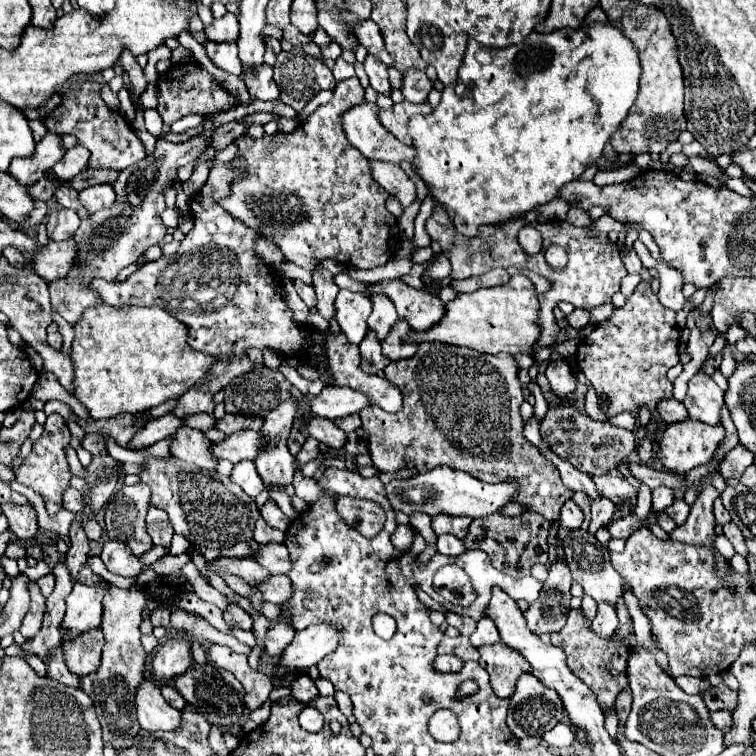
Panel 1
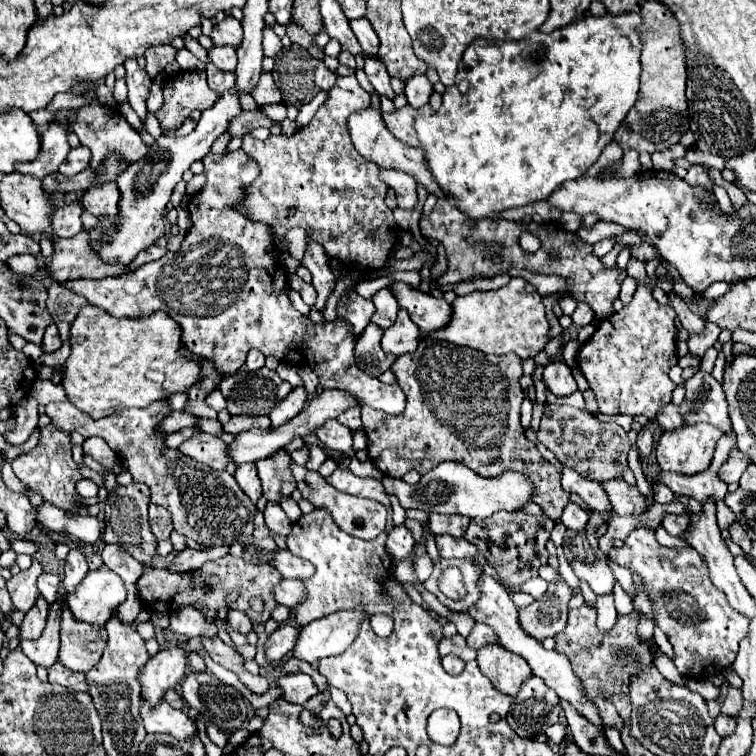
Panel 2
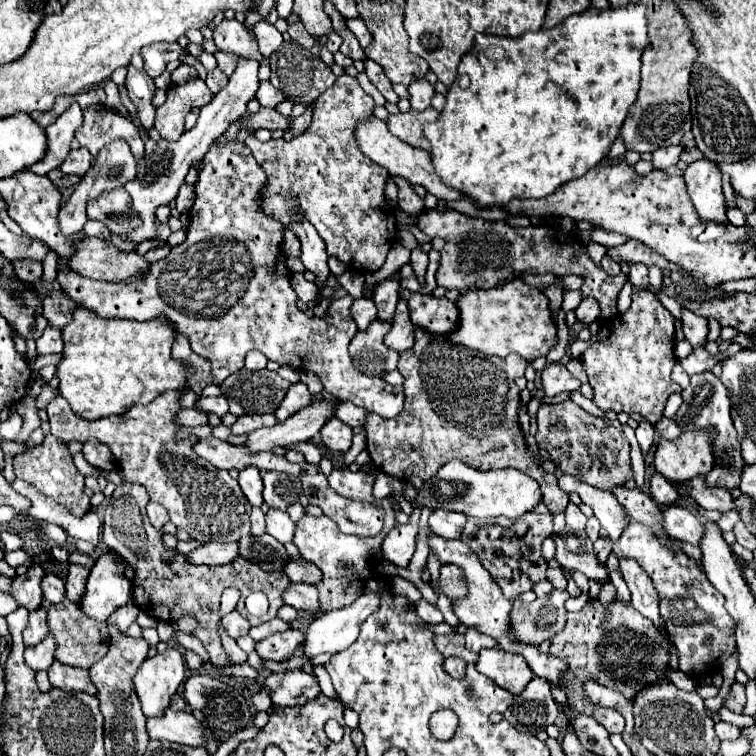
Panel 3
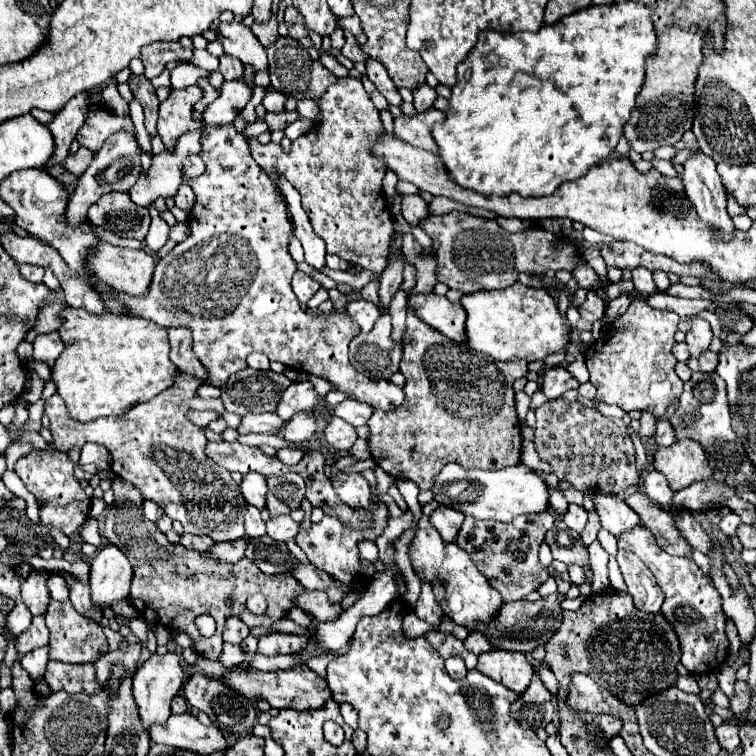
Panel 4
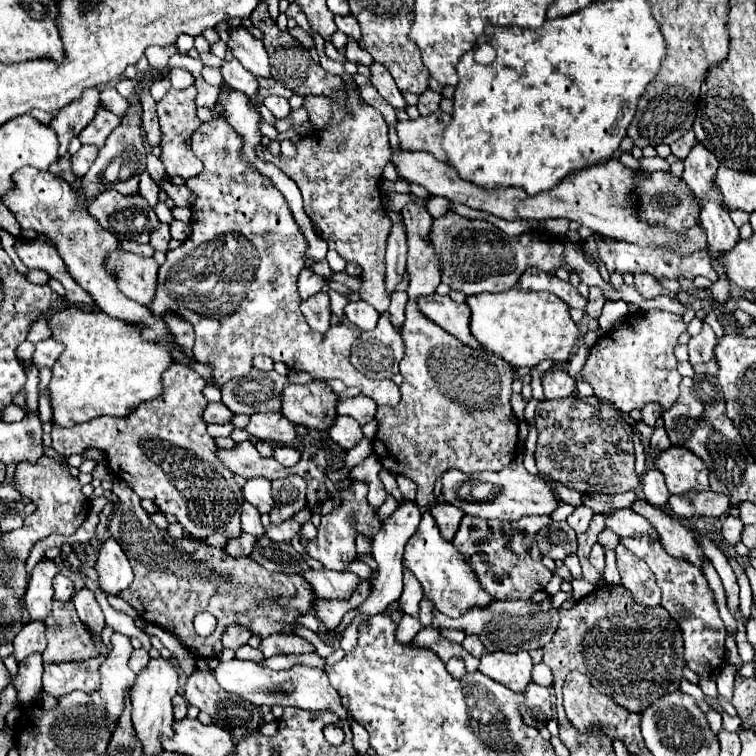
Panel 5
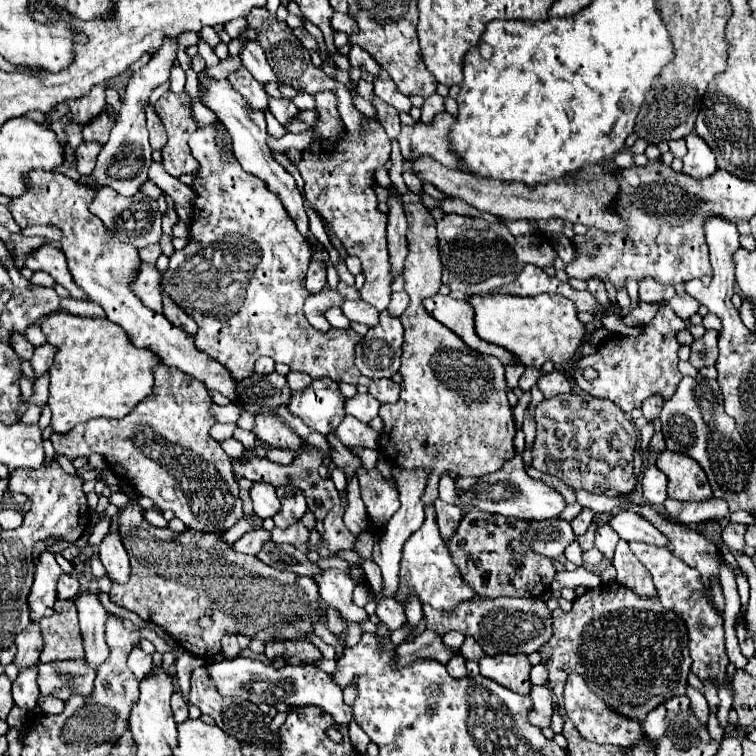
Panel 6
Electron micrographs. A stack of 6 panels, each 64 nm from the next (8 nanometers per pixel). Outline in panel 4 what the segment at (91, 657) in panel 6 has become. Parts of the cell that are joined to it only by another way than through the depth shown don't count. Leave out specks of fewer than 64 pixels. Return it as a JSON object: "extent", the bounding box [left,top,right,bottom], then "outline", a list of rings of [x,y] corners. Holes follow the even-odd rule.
{"extent":[70,580,102,622],"outline":[[[76,580],[76,582],[70,586],[70,602],[74,604],[74,608],[76,608],[82,616],[88,616],[90,620],[102,622],[102,612],[96,612],[96,608],[92,608],[92,598],[90,598],[88,586],[82,584],[80,580]]]}

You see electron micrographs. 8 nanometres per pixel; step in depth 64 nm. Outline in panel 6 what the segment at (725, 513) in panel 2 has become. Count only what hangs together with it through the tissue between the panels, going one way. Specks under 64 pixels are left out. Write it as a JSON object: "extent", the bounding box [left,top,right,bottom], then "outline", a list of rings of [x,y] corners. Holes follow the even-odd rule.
{"extent":[722,524,746,552],"outline":[[[728,524],[722,530],[722,540],[732,552],[744,552],[744,546],[746,546],[744,544],[744,532],[746,532],[744,524]]]}

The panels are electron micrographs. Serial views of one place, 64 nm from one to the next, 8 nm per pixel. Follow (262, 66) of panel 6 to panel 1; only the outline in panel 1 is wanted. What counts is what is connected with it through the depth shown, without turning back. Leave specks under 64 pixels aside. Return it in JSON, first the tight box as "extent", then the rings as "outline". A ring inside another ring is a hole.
{"extent":[204,12,240,42],"outline":[[[226,12],[222,18],[214,20],[210,28],[204,28],[204,34],[212,42],[236,42],[236,36],[240,32],[238,18],[232,12]]]}

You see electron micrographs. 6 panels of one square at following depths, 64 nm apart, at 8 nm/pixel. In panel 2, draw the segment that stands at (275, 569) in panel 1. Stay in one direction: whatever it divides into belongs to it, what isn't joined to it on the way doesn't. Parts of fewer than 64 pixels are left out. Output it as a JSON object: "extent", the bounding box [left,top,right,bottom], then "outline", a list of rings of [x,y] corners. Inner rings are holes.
{"extent":[272,550,314,580],"outline":[[[278,550],[276,562],[272,562],[272,566],[278,568],[284,578],[306,580],[314,574],[314,566],[308,564],[308,560],[300,560],[300,558],[292,556],[288,550]]]}

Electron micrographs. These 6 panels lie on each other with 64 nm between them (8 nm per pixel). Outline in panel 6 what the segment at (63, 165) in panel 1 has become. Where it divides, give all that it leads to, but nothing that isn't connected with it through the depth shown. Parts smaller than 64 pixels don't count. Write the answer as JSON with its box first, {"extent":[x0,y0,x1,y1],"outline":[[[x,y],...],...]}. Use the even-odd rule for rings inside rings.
{"extent":[76,142,102,176],"outline":[[[84,142],[76,148],[76,164],[78,164],[80,174],[84,174],[84,176],[92,174],[100,148],[102,148],[102,144],[96,144],[96,142]]]}

